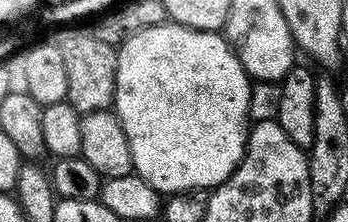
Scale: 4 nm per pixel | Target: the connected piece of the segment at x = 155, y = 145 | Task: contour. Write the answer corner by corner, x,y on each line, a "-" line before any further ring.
152,23
130,34
118,50
113,111
129,135
135,172
163,195
210,191
223,185
247,152
247,134
252,124
251,85
239,56
218,32
206,33
174,23

